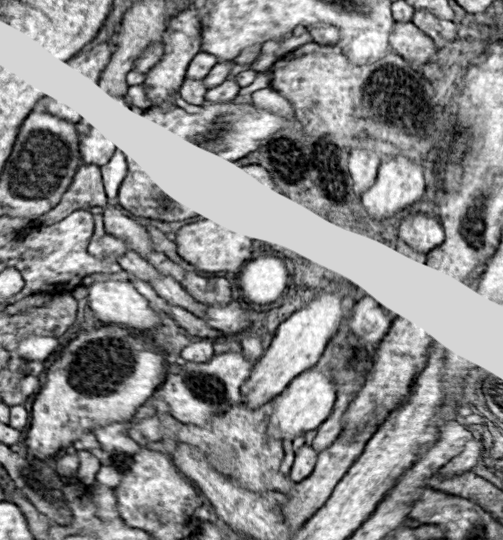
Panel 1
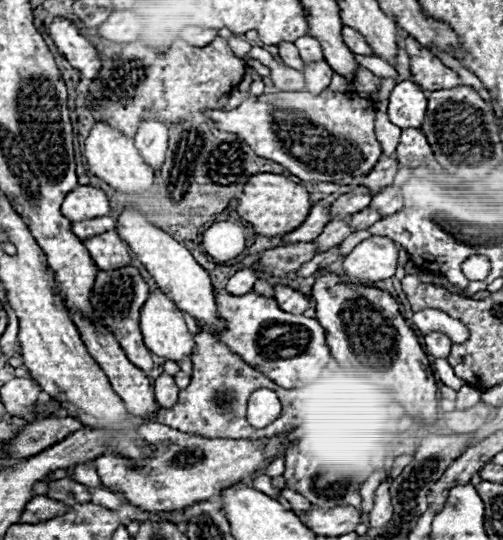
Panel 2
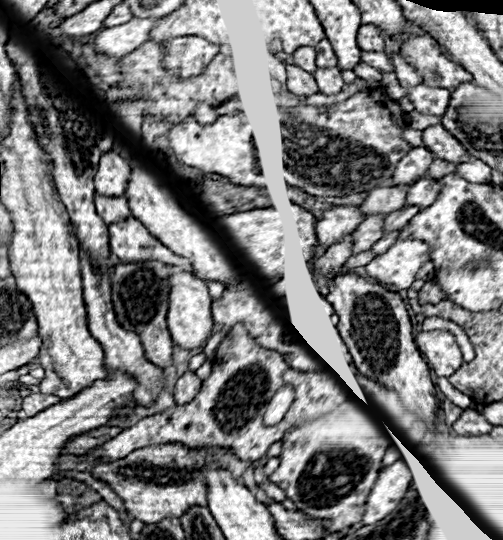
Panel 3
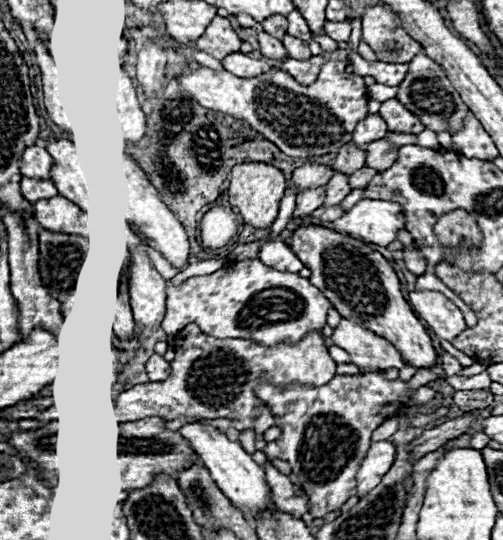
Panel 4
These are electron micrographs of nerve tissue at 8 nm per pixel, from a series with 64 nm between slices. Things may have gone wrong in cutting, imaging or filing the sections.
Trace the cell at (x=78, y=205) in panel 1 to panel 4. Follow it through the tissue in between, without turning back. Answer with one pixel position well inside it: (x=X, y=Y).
(x=399, y=119)

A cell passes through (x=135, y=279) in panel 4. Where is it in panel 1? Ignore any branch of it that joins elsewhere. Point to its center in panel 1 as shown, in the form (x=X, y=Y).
(x=304, y=405)

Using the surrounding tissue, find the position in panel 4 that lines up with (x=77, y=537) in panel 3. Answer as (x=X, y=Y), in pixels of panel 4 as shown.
(x=3, y=508)

